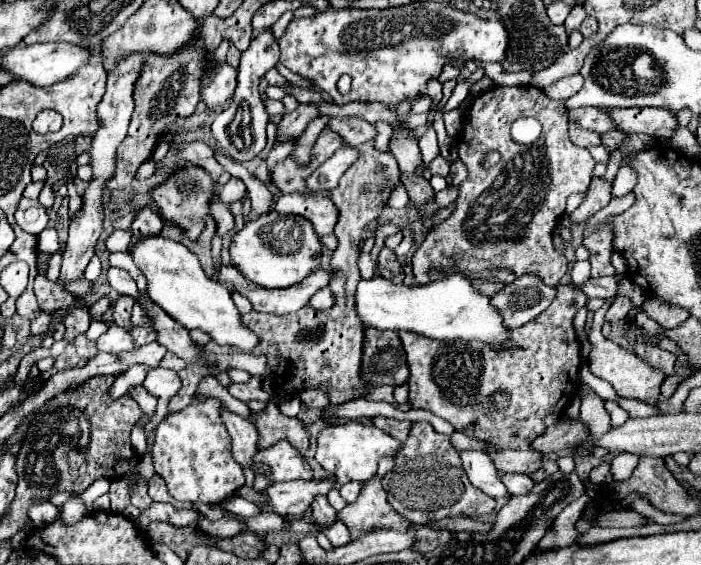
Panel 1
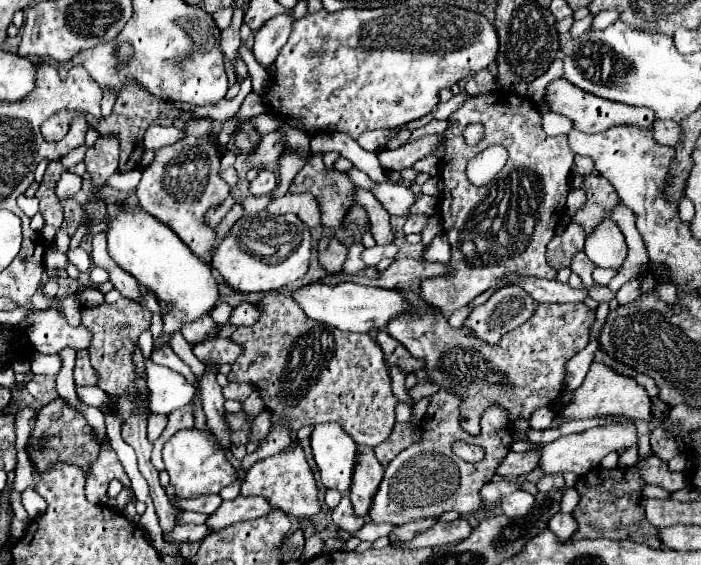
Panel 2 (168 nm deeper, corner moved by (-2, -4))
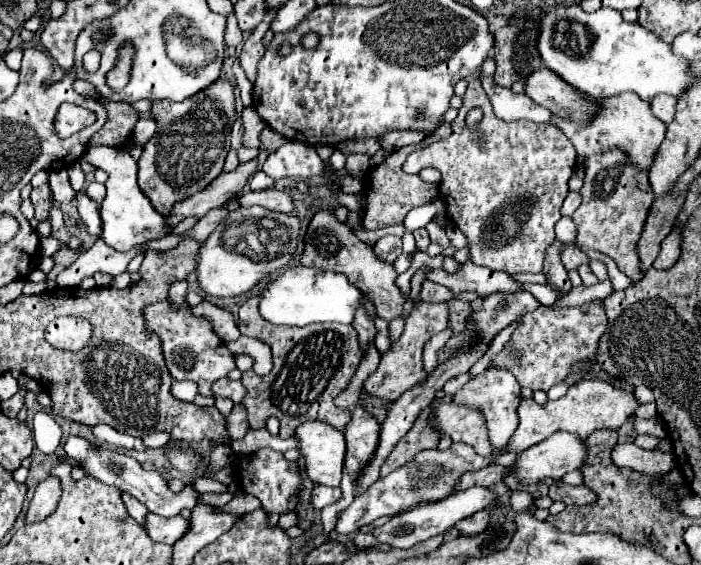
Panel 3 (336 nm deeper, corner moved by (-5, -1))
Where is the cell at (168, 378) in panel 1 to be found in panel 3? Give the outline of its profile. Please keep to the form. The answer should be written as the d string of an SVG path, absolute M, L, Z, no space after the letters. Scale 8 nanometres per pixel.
M174 382L172 384L172 394L182 402L192 402L194 396L198 394L198 388L192 382Z

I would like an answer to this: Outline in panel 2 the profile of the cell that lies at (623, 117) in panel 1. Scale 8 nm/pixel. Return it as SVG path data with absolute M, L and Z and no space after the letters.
M557 79L547 87L545 93L545 101L549 103L551 111L561 113L565 117L569 117L575 123L575 129L583 131L583 133L599 133L617 125L635 125L635 127L643 127L643 129L653 129L653 121L655 111L643 109L643 107L629 107L623 103L609 103L607 99L599 99L597 95L585 95L585 91L573 87L567 79Z

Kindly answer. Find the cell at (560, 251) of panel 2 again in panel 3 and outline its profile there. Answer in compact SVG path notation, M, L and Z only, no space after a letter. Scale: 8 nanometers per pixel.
M558 240L552 244L552 248L548 248L542 272L546 276L546 284L548 286L554 286L560 294L568 294L570 288L572 288L572 284L568 280L568 272L560 264L560 248L564 248L564 244L558 242Z

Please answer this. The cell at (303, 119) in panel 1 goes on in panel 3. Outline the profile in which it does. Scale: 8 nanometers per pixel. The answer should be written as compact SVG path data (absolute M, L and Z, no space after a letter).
M250 160L246 164L240 164L234 172L222 172L208 188L180 200L174 204L172 212L166 216L166 226L174 228L178 222L182 222L188 216L202 218L208 210L222 206L224 202L238 196L238 192L246 186L248 178L256 172L256 162Z

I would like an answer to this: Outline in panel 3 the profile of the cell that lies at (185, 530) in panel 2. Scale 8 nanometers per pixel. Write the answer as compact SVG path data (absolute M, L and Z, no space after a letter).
M148 512L144 518L144 530L156 542L174 544L188 530L188 520L182 516L164 518L164 516L156 516L154 512Z

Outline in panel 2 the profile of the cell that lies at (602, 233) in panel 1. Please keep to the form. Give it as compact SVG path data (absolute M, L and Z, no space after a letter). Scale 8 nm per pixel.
M581 251L581 253L577 253L575 257L573 257L573 261L571 261L571 269L573 269L573 273L577 273L581 279L583 279L583 285L587 287L587 289L591 289L593 285L597 285L595 283L595 279L593 279L593 269L595 269L595 263Z

